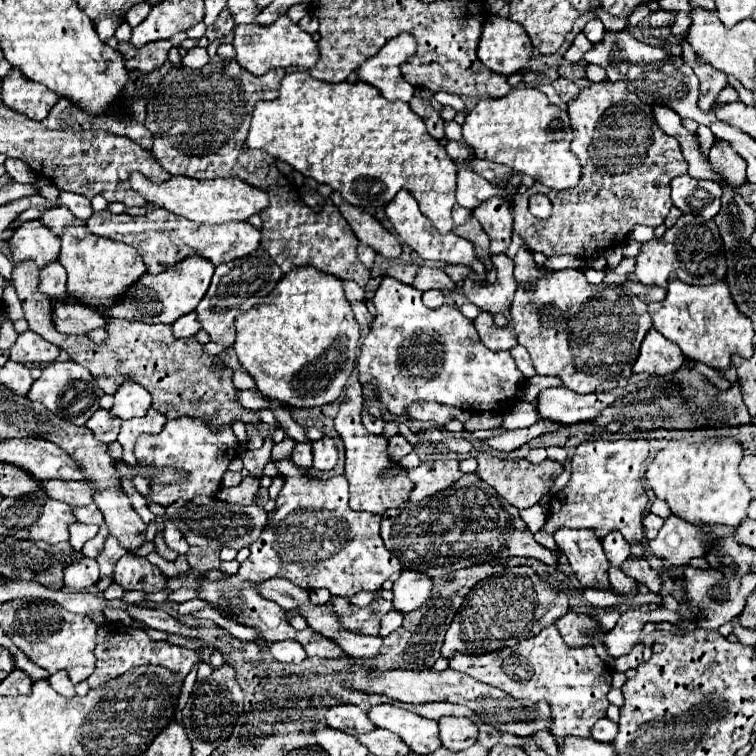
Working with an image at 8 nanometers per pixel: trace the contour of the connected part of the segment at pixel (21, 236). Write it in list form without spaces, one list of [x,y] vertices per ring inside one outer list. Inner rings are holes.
[[[39,219],[23,223],[15,229],[13,237],[9,239],[11,261],[33,261],[37,267],[47,267],[57,260],[60,254],[60,239],[49,229],[45,229]]]

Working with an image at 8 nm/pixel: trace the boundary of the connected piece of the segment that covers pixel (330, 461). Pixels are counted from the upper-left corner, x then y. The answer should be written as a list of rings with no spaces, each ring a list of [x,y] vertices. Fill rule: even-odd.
[[[323,437],[321,441],[313,441],[313,467],[319,471],[331,471],[337,465],[337,445],[333,439]]]

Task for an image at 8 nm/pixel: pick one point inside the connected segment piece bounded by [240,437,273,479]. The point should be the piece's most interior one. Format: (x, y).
(254, 460)

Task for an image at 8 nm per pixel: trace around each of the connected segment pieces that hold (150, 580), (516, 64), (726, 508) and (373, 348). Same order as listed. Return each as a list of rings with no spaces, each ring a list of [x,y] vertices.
[[[131,553],[123,555],[115,565],[115,583],[125,591],[155,593],[167,589],[167,577],[157,565],[151,565],[145,557],[135,557]]]
[[[489,15],[483,25],[477,57],[493,73],[509,77],[527,69],[533,45],[521,25],[499,15]]]
[[[707,439],[701,445],[679,447],[669,443],[655,455],[647,467],[647,485],[657,499],[667,501],[673,515],[691,525],[727,525],[737,527],[747,517],[749,489],[737,473],[737,465],[743,459],[743,449],[735,439]]]
[[[383,277],[375,297],[373,297],[373,305],[375,305],[375,323],[371,325],[369,333],[365,335],[363,339],[363,345],[361,345],[361,355],[357,359],[357,371],[359,371],[359,381],[365,385],[365,383],[373,383],[377,387],[377,399],[381,401],[381,405],[393,413],[393,415],[407,415],[407,407],[413,403],[413,401],[437,401],[441,405],[451,405],[451,407],[459,407],[459,409],[465,409],[465,411],[503,411],[503,407],[509,407],[515,397],[517,397],[517,391],[519,391],[519,385],[525,381],[523,373],[517,369],[513,357],[509,351],[491,351],[487,349],[485,345],[481,345],[481,339],[473,327],[473,321],[469,321],[467,317],[461,315],[459,309],[451,307],[451,305],[443,305],[439,309],[429,309],[423,305],[421,301],[421,293],[417,289],[413,289],[411,285],[403,285],[399,283],[397,279],[391,279],[391,277]]]

